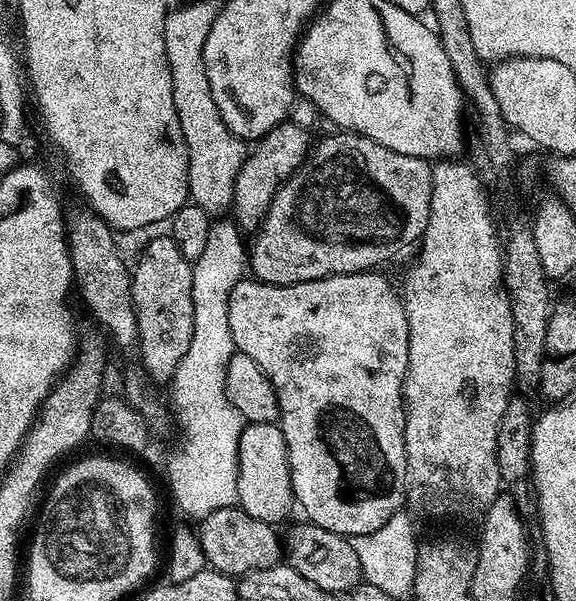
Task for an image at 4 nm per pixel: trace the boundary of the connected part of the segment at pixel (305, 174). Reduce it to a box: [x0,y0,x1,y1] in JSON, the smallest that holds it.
[248,132,432,286]

